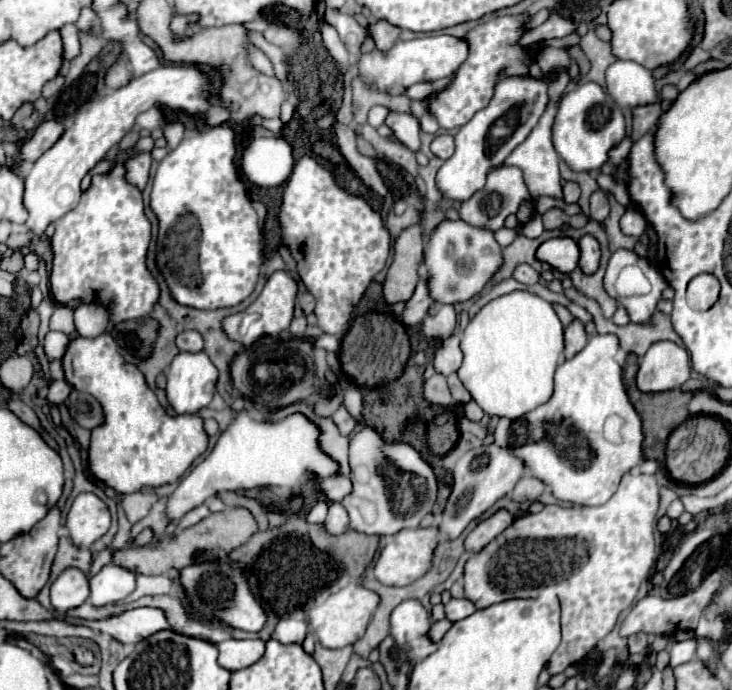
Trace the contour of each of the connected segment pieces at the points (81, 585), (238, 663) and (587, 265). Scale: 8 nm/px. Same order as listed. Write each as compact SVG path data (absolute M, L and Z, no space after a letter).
M76 567L64 569L50 587L50 601L58 615L64 615L66 609L82 605L90 595L90 585L86 573Z
M228 639L220 643L218 663L228 671L244 669L264 655L262 639Z
M584 235L580 241L578 241L578 247L580 247L580 261L578 261L578 267L584 271L584 273L596 273L598 269L598 263L600 263L600 245L598 241L592 237L592 235Z

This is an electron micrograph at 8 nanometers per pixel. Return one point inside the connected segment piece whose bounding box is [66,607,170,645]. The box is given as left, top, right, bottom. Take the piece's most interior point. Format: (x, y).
(133, 626)

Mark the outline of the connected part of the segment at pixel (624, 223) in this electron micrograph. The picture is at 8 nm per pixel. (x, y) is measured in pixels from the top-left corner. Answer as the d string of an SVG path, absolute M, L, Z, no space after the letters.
M626 209L626 213L620 219L620 229L624 235L632 235L638 237L640 241L646 241L646 219L642 217L642 213L638 213L636 209Z

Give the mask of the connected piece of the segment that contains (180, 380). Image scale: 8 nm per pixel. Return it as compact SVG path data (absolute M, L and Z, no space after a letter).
M204 351L178 353L168 369L166 397L178 415L208 407L216 391L218 369Z

